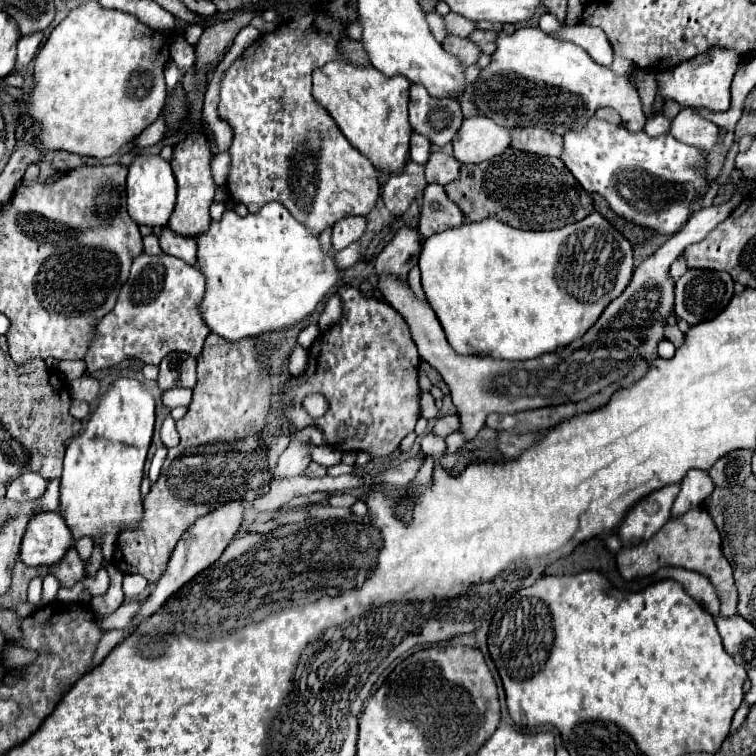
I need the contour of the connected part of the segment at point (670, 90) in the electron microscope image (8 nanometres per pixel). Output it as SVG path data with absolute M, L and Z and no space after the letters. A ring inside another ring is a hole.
M714 47L692 61L684 61L668 71L658 71L656 87L662 101L676 101L680 107L698 107L712 113L728 111L731 105L730 87L741 57L731 49Z

